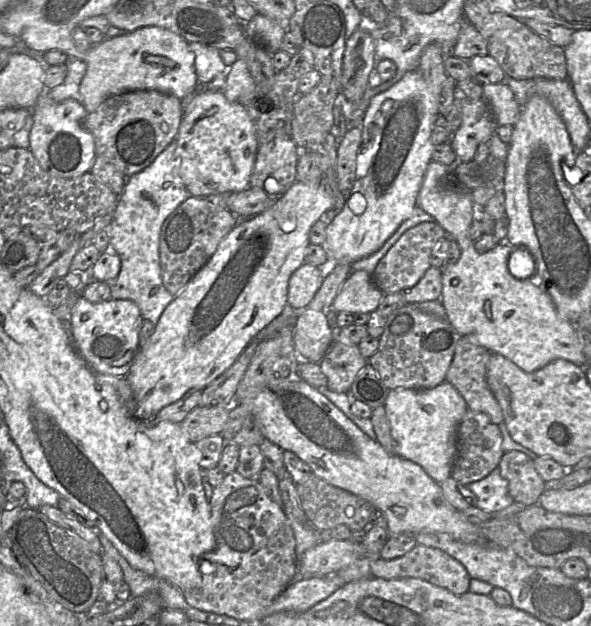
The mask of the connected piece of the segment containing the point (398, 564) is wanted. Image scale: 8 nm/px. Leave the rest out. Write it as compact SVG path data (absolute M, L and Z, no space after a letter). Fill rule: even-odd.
M417 544L402 557L392 560L377 559L373 561L371 575L383 579L420 578L435 586L445 588L455 595L468 592L471 581L466 568L459 561L440 549L420 544Z

